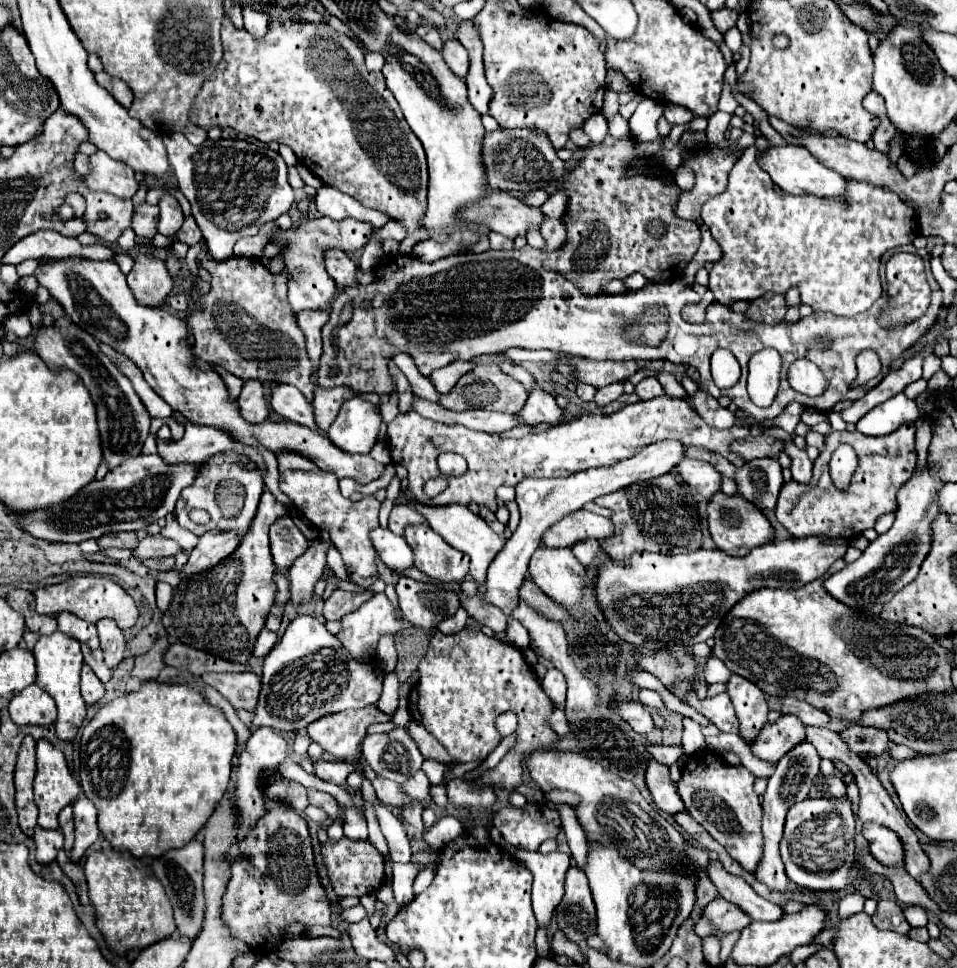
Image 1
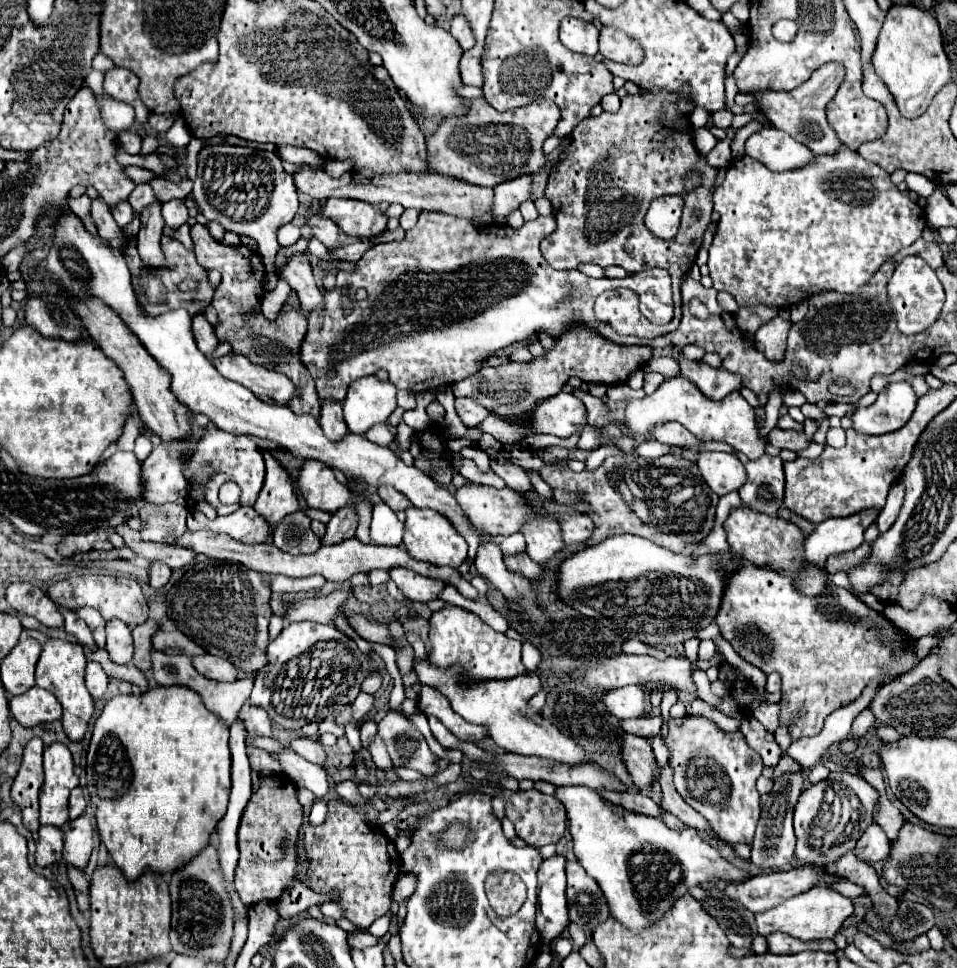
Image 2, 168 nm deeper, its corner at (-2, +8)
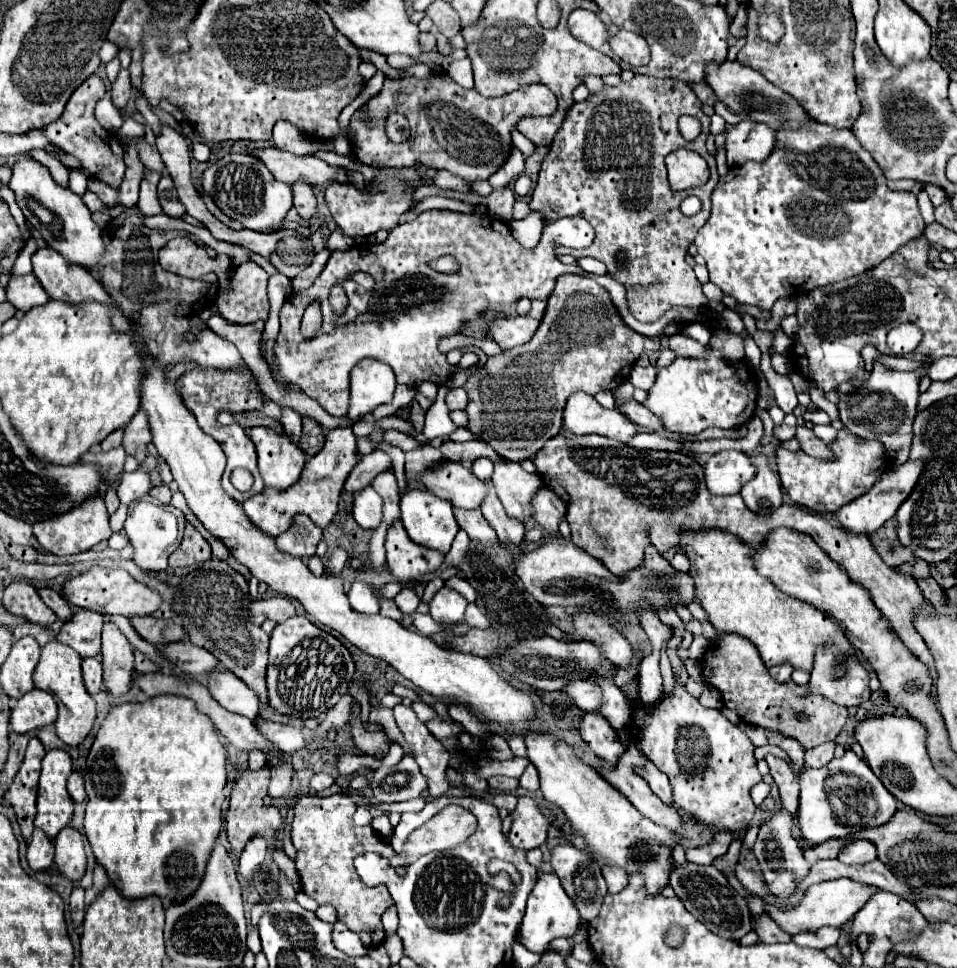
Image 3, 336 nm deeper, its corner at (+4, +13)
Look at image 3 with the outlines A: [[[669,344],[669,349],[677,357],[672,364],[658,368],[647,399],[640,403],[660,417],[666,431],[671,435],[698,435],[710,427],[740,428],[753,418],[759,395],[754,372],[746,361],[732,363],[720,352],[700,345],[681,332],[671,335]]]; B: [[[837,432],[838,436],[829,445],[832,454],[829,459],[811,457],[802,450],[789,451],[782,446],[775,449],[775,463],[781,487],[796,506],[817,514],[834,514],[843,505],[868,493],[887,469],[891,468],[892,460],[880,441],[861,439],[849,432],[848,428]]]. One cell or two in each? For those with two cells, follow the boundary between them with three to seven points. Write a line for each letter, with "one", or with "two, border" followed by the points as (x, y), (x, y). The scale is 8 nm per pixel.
A: two, border (709, 349), (700, 357), (677, 356)
B: one

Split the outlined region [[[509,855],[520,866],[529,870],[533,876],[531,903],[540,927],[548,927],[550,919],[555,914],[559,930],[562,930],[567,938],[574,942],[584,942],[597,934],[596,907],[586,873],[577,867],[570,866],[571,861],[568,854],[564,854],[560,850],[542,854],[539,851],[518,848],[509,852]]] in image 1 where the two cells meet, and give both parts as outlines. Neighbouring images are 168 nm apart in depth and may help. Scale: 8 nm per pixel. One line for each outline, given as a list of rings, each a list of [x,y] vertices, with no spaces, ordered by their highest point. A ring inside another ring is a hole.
[[[520,848],[512,850],[512,852],[509,852],[509,855],[515,862],[518,862],[520,866],[523,866],[531,872],[533,876],[531,886],[533,913],[540,927],[548,927],[556,907],[560,904],[565,894],[565,876],[567,870],[571,867],[570,856],[560,850],[542,854],[542,852],[539,851],[529,851]]]
[[[569,867],[565,876],[565,894],[554,914],[559,930],[574,942],[584,942],[597,934],[596,907],[584,871]]]

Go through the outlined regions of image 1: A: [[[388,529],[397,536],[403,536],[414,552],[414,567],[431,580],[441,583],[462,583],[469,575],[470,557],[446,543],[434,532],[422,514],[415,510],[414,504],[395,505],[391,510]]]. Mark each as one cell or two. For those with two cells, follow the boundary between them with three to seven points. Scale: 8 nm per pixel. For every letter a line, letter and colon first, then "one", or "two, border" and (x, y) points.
A: two, border (427, 525), (421, 523), (410, 524), (404, 529), (403, 535)

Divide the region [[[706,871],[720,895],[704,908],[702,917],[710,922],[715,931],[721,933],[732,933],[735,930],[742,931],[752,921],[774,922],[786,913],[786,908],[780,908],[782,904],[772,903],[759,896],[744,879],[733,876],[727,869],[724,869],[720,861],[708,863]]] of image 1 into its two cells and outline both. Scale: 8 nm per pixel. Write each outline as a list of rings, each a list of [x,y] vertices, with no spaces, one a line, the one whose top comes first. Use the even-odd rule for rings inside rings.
[[[720,861],[708,863],[706,871],[719,896],[738,906],[752,921],[774,922],[786,913],[786,908],[780,908],[782,904],[772,903],[759,896],[744,879],[724,869]]]
[[[717,896],[704,908],[702,917],[710,922],[715,931],[721,933],[742,931],[752,922],[752,919],[738,906],[728,902],[722,896]]]

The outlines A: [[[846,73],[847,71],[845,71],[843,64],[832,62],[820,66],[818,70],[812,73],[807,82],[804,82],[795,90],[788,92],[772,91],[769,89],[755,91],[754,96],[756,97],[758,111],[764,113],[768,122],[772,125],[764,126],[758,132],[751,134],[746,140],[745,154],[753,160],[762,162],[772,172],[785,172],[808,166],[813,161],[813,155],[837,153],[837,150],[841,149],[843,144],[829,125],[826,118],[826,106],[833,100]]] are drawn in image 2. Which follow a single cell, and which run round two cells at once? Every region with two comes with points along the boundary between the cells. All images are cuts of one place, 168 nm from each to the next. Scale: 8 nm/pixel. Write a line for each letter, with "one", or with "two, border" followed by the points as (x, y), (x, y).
A: two, border (771, 126), (785, 131), (805, 145), (813, 154)

